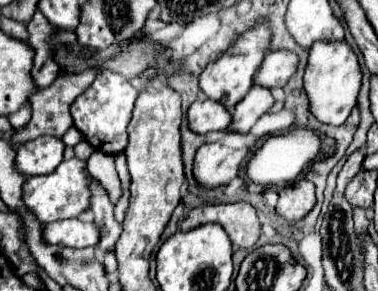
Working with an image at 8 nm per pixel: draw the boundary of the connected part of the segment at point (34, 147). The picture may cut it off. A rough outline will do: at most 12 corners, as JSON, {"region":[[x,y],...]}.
{"region":[[45,135],[17,147],[23,175],[49,175],[65,143]]}

